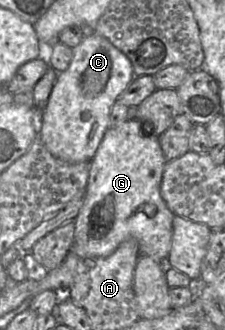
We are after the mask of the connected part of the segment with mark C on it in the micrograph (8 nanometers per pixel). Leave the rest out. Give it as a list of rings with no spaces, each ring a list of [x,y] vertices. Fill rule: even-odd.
[[[95,32],[84,35],[72,52],[68,68],[57,73],[47,103],[39,111],[38,135],[54,157],[71,163],[90,162],[109,128],[109,115],[114,103],[135,74],[129,58]]]

